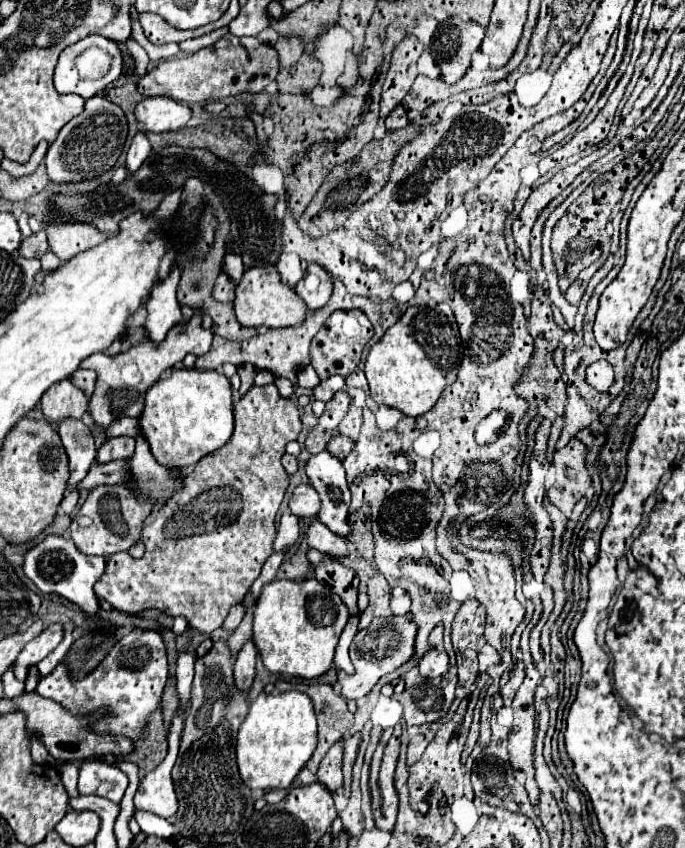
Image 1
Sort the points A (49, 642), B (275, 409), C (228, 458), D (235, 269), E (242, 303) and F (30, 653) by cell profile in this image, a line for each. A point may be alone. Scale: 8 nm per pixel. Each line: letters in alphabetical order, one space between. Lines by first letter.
A F
B C
D
E

